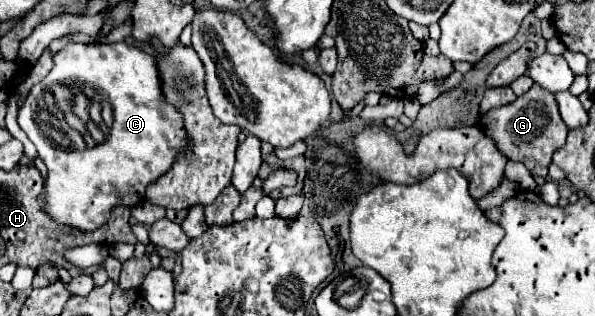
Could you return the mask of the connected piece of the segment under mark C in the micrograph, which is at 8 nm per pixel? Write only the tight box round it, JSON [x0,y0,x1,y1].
[16,42,190,232]

